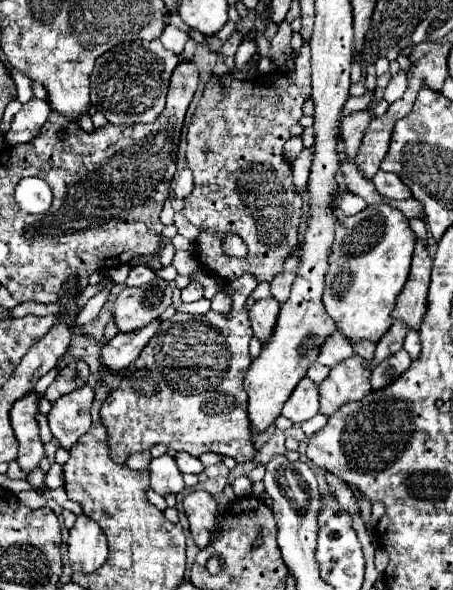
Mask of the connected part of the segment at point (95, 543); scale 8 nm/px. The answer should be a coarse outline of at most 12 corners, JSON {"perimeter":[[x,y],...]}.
{"perimeter":[[78,515],[68,537],[72,569],[92,573],[106,561],[100,525]]}

